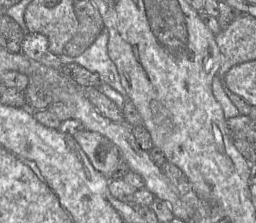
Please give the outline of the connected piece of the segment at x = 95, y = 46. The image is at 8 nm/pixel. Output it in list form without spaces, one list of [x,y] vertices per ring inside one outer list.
[[[103,29],[94,43],[81,55],[69,57],[61,54],[59,59],[63,64],[76,63],[89,71],[96,72],[99,74],[102,83],[111,86],[126,97],[126,91],[121,84],[117,68],[108,55],[107,44],[108,32]]]

